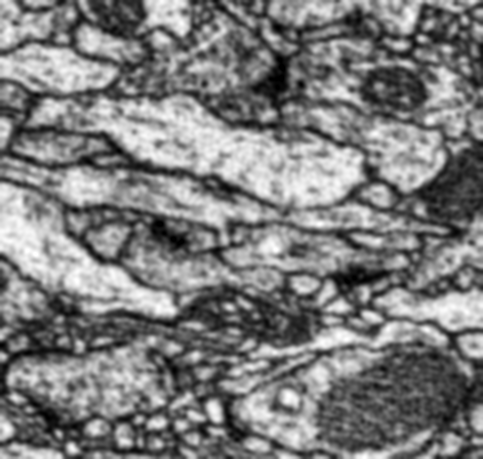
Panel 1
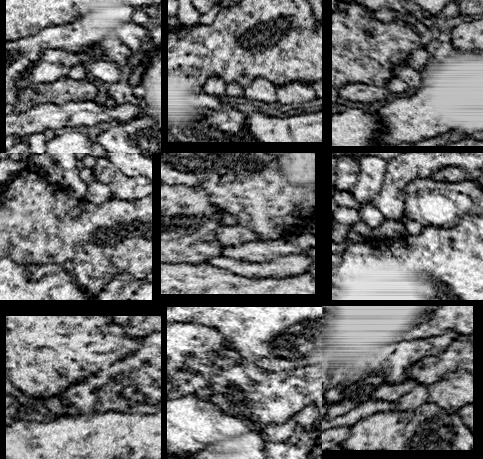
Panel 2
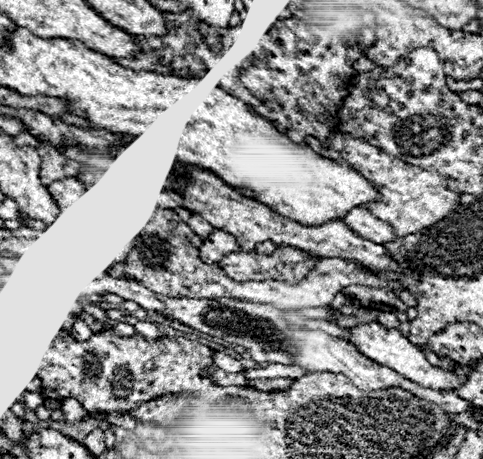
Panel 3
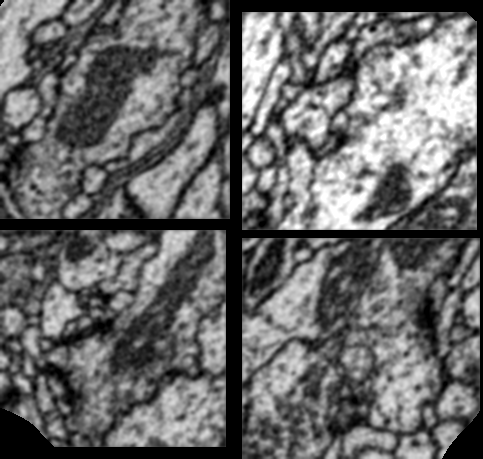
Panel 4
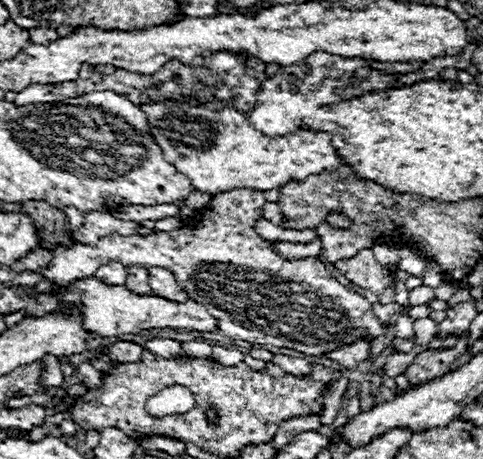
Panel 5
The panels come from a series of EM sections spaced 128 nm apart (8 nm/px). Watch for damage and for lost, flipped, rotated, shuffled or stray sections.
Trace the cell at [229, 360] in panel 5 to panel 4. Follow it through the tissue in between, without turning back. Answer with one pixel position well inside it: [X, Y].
[140, 143]

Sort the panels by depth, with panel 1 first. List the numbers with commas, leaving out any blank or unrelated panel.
1, 3, 4, 2, 5

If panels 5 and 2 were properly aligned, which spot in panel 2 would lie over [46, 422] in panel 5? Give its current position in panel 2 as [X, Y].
[437, 27]

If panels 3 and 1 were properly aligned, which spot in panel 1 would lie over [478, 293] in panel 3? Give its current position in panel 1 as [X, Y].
[473, 233]

